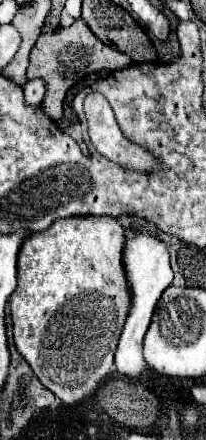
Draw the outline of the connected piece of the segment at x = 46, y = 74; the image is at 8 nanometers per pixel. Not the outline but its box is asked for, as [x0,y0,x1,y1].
[28,19,132,121]

